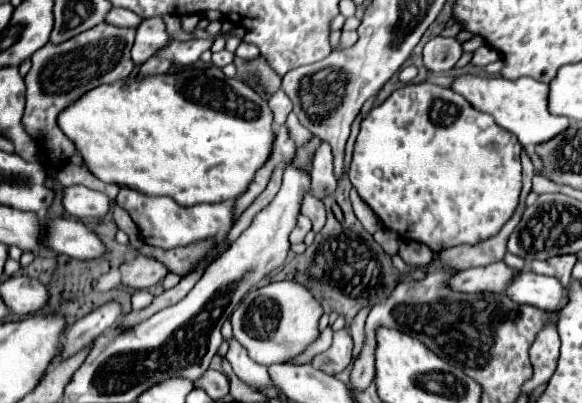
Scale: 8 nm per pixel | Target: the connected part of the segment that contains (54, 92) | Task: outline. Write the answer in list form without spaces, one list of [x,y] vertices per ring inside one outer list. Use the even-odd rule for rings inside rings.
[[[99,23],[97,27],[69,39],[65,43],[53,45],[47,43],[45,47],[37,49],[31,57],[33,67],[25,75],[27,85],[27,107],[21,119],[25,133],[37,143],[37,149],[43,155],[45,169],[61,169],[73,155],[77,155],[75,143],[71,143],[65,133],[57,127],[57,115],[81,99],[87,91],[109,85],[119,79],[125,79],[133,71],[131,61],[131,47],[135,41],[137,29],[133,27],[115,27],[109,23]]]

